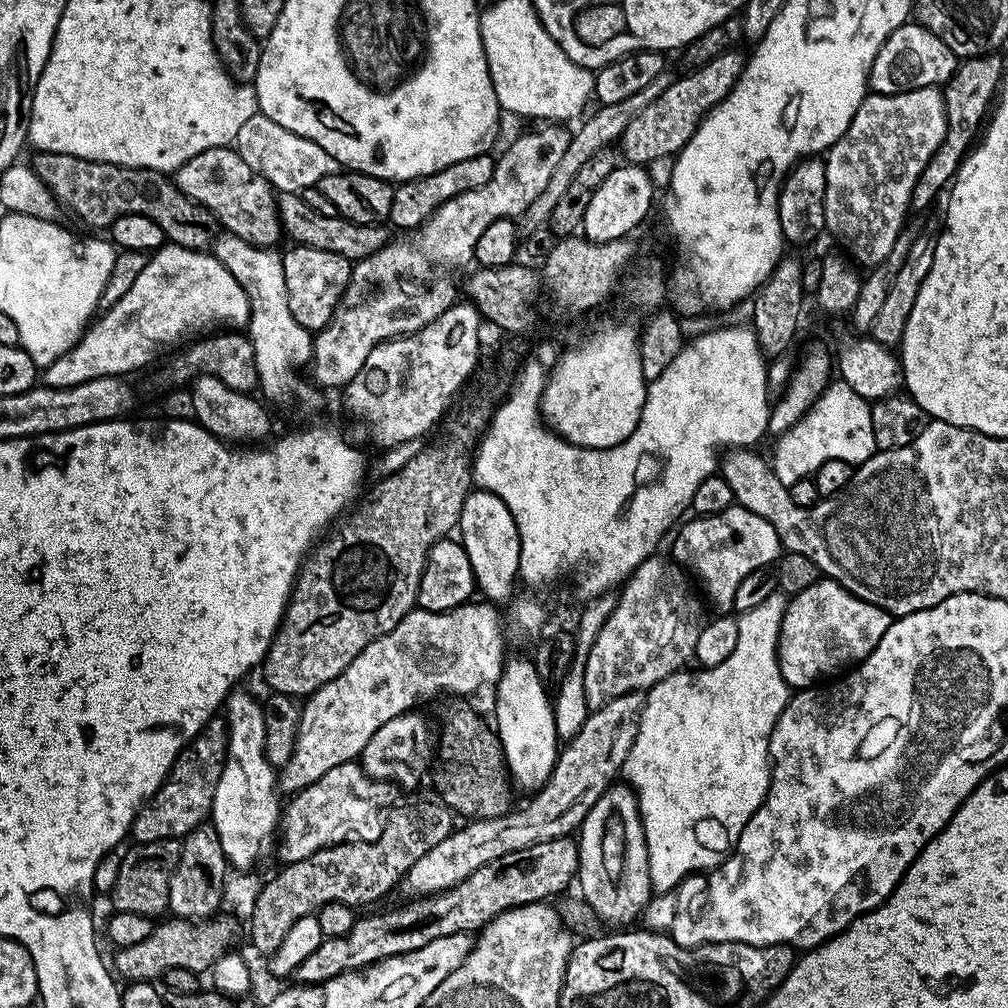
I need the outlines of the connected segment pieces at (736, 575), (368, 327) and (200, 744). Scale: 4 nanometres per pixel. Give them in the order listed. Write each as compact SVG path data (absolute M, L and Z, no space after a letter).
M739 506L722 510L722 514L693 515L691 519L685 519L671 537L671 559L694 576L696 572L695 579L704 583L703 595L711 607L713 604L721 613L731 613L734 593L742 578L753 570L769 567L781 555L778 534L766 518L758 518L758 514Z
M540 126L537 132L528 132L520 136L501 156L495 157L496 165L494 174L490 174L490 182L486 186L478 186L478 190L464 192L460 196L450 198L429 218L427 224L413 228L401 240L389 239L382 250L370 254L370 258L362 258L352 265L350 282L344 291L344 297L340 299L340 305L332 316L332 321L327 324L321 332L315 333L312 341L312 358L310 361L310 376L321 389L337 388L343 389L362 370L366 358L370 358L370 350L378 345L394 340L397 336L408 336L417 332L422 326L434 322L438 314L442 314L447 308L457 303L458 284L452 281L452 272L459 270L463 264L472 264L472 245L474 243L471 235L467 236L460 228L472 228L479 230L490 226L490 222L507 220L519 217L546 190L546 182L550 182L550 174L558 166L562 154L566 154L569 133L559 132L556 126Z
M217 714L206 722L204 731L190 740L178 754L174 766L168 771L164 785L153 794L147 805L138 810L132 823L131 839L136 844L149 844L163 840L180 840L209 819L214 790L222 774L224 759L228 757L228 721Z

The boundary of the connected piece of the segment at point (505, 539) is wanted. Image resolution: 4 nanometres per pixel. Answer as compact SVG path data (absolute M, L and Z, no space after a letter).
M483 490L469 492L462 506L458 539L464 545L472 568L476 572L479 591L481 593L484 591L488 595L485 597L492 602L508 599L511 601L513 599L512 587L518 584L520 574L520 539L518 526L506 502L502 502L502 498L498 498L492 492Z

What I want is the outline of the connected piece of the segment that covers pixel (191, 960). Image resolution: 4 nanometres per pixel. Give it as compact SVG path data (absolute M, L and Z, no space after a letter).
M217 914L201 921L168 918L160 922L165 922L165 924L157 923L152 932L142 939L142 942L126 946L116 952L115 975L124 982L137 980L156 982L164 977L166 970L171 968L207 973L215 968L217 962L231 949L228 947L236 936L235 922L224 915Z

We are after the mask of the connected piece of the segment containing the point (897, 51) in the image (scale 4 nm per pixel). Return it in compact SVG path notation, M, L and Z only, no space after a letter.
M909 22L894 30L894 34L886 38L882 50L878 50L878 58L874 58L874 66L868 71L868 86L878 96L943 86L956 73L957 63L958 57L946 42L942 42L942 38L918 23Z

